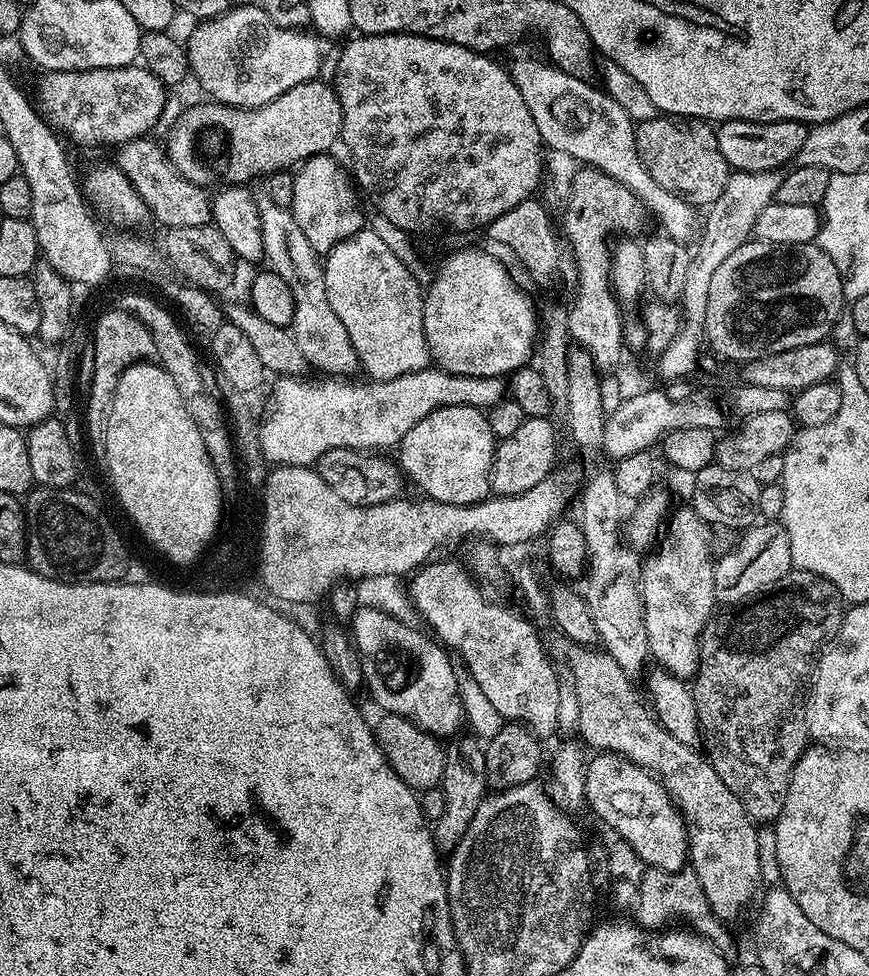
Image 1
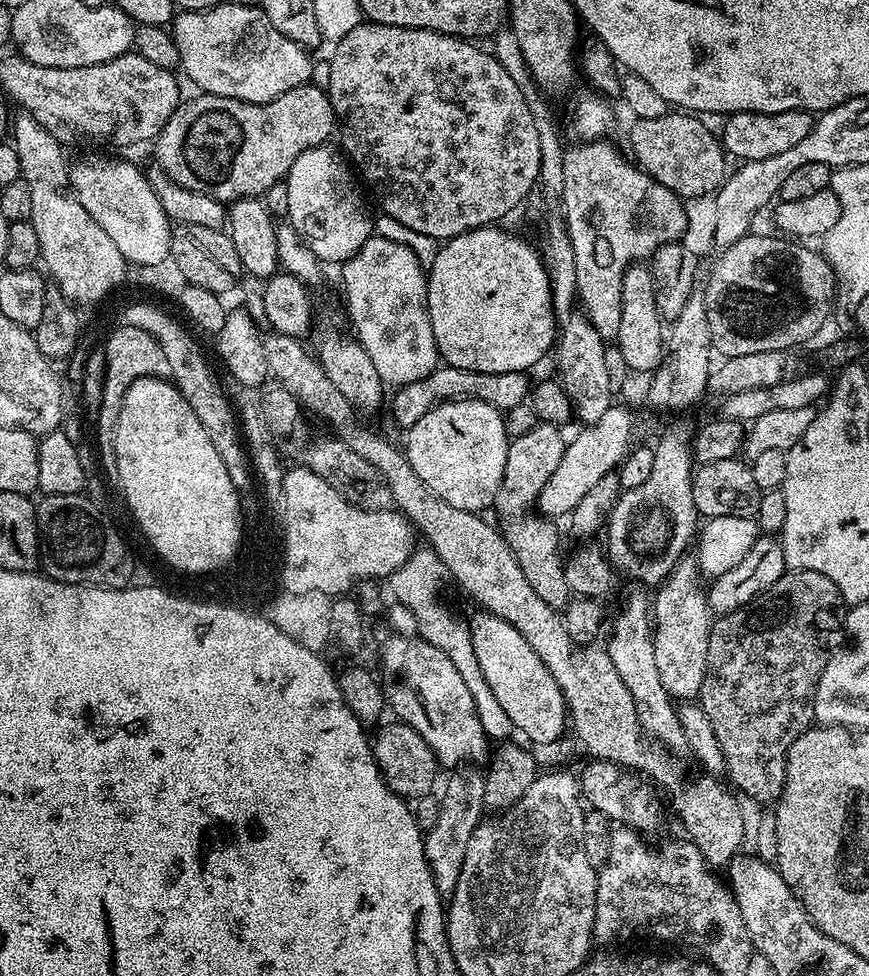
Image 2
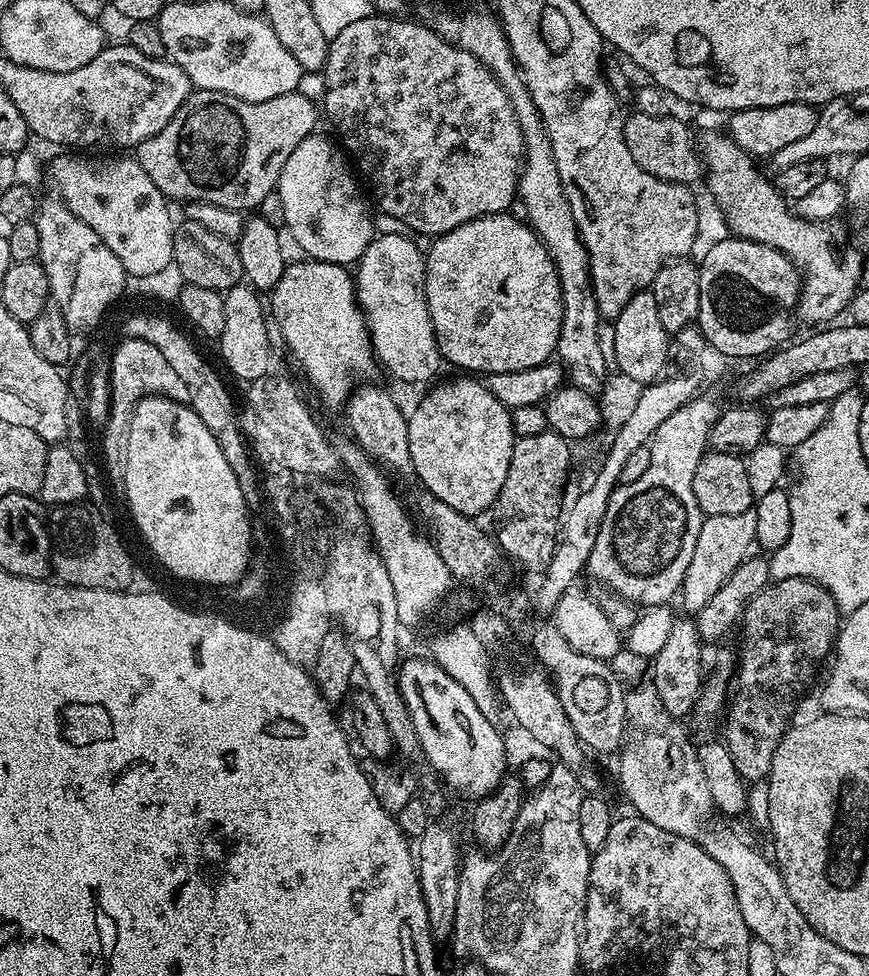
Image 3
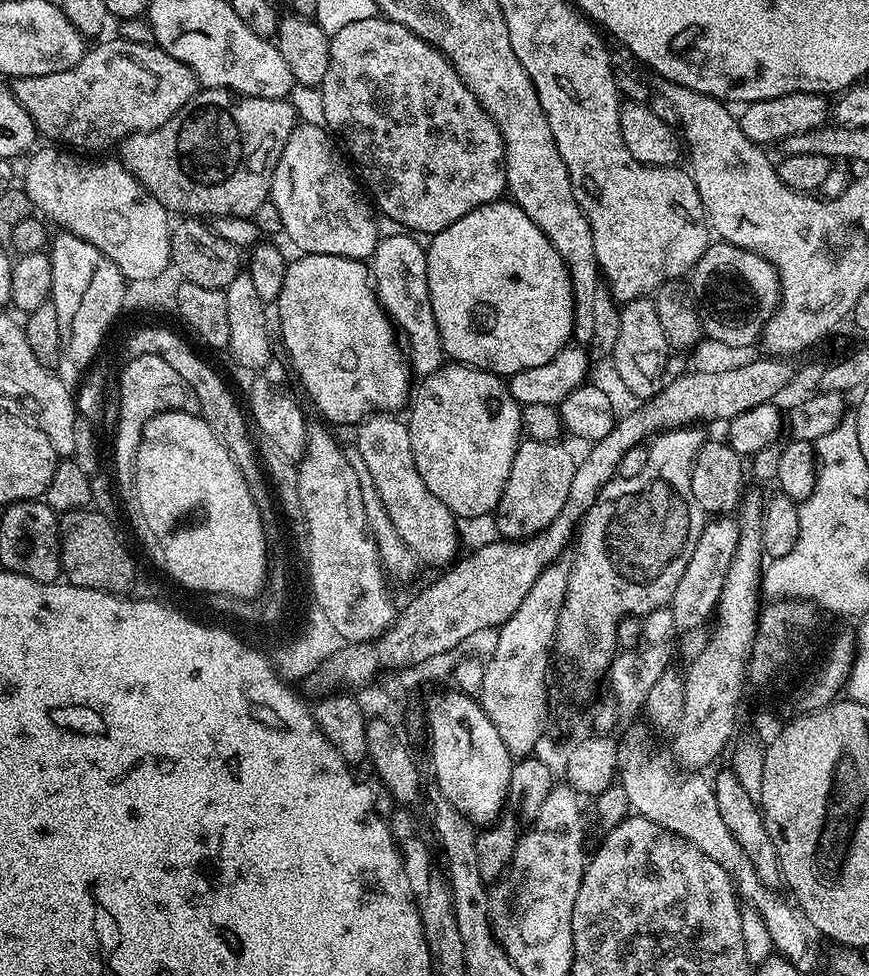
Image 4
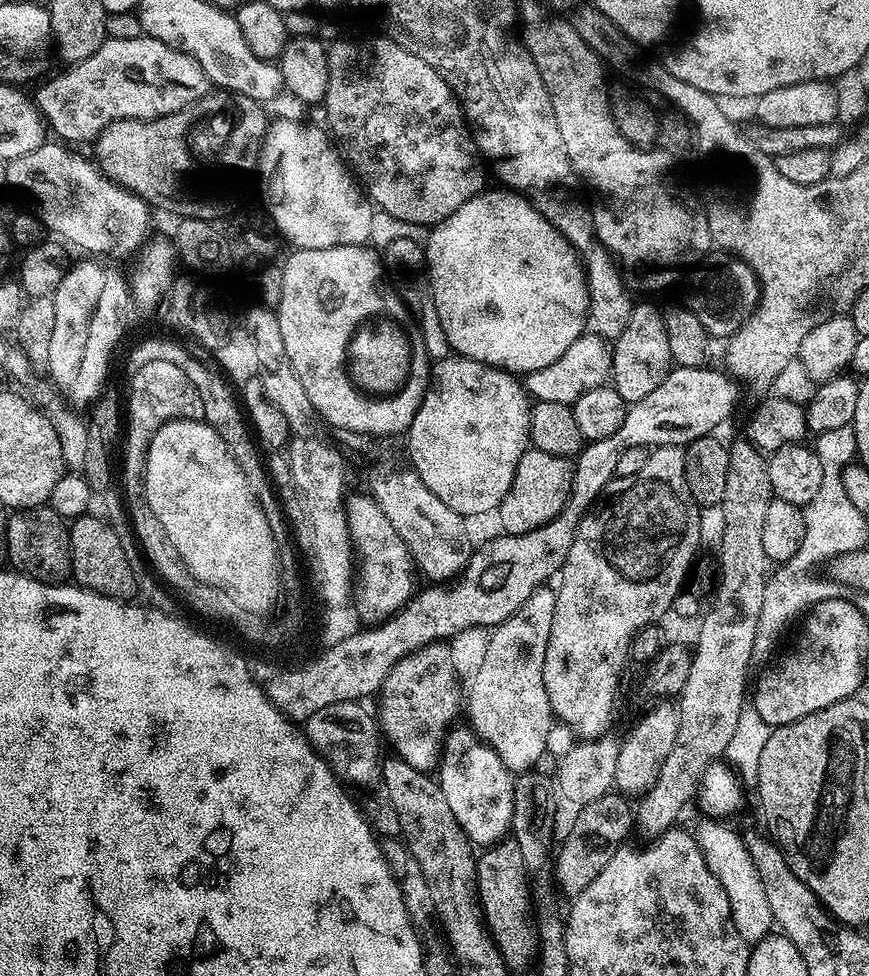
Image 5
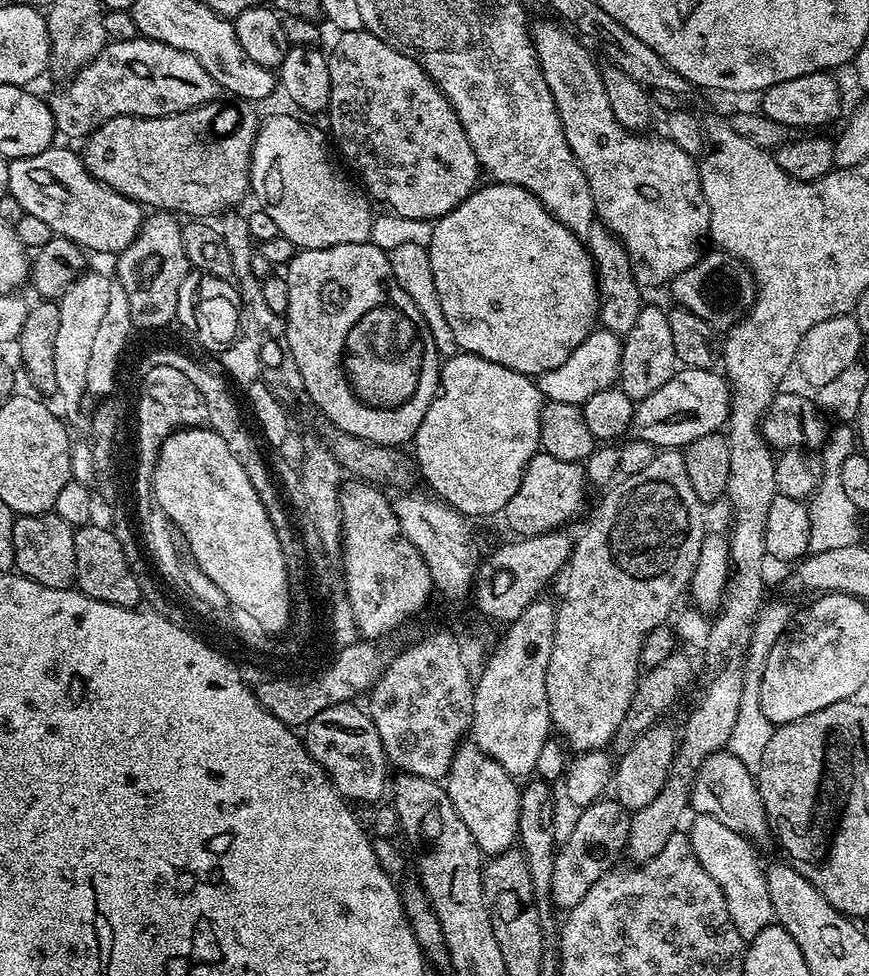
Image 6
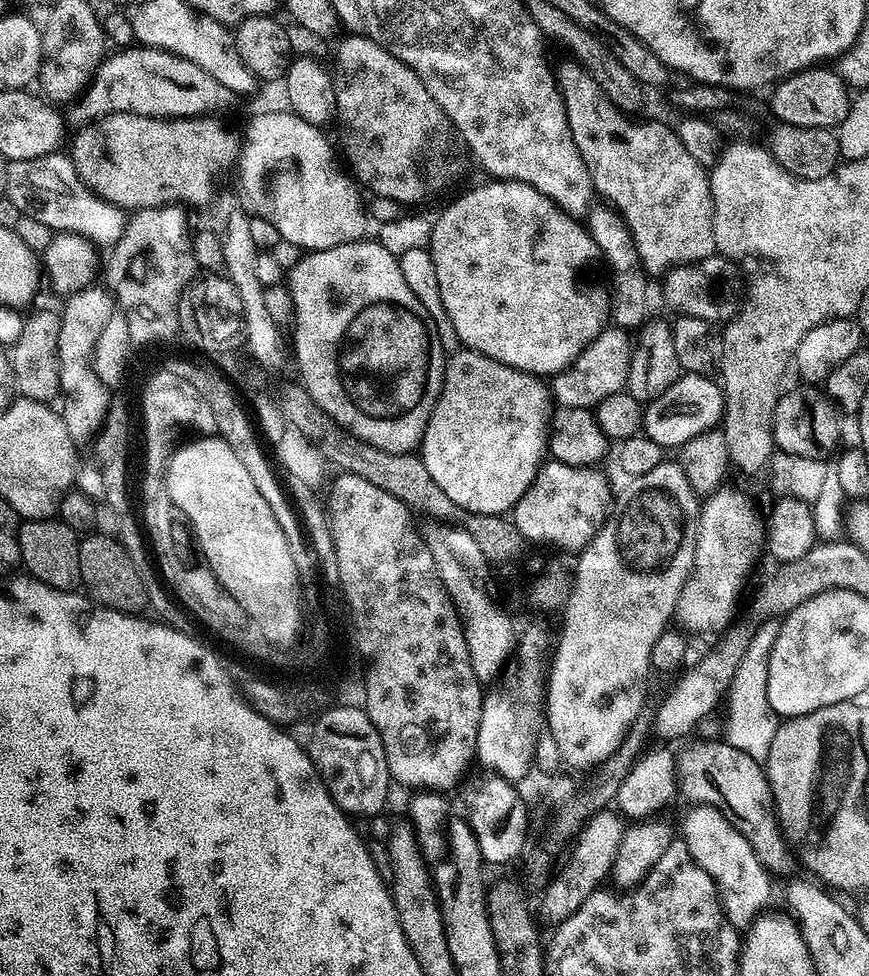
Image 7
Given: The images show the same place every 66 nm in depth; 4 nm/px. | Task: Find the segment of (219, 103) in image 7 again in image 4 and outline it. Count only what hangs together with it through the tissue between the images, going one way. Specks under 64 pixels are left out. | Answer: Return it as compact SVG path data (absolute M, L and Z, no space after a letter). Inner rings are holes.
M113 38L97 48L89 47L82 62L70 70L45 76L18 76L10 87L22 110L32 116L37 133L64 146L84 144L95 132L120 142L125 136L162 126L196 95L198 77L155 43L139 44Z

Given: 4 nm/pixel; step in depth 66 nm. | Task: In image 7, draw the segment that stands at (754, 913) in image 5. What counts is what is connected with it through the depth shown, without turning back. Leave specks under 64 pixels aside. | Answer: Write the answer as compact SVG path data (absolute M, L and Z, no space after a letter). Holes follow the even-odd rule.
M692 806L684 816L684 844L690 850L694 862L710 874L716 883L716 893L724 906L726 918L737 930L751 928L756 917L765 911L768 899L772 896L773 877L758 862L750 842L738 834L734 825L717 808Z

